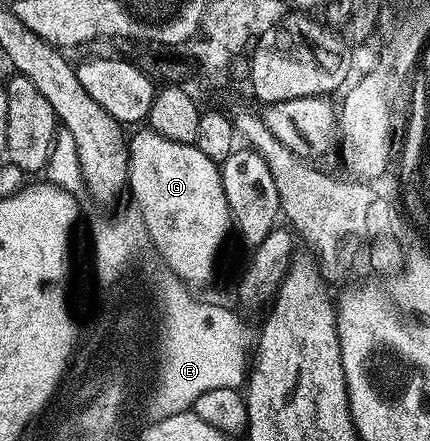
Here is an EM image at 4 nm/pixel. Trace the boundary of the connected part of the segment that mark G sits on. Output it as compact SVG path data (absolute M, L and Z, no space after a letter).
M143 130L128 140L130 149L129 195L134 195L136 211L143 215L151 240L178 273L202 280L210 271L210 260L226 232L230 207L219 165L200 154L194 144L172 142L160 134Z

